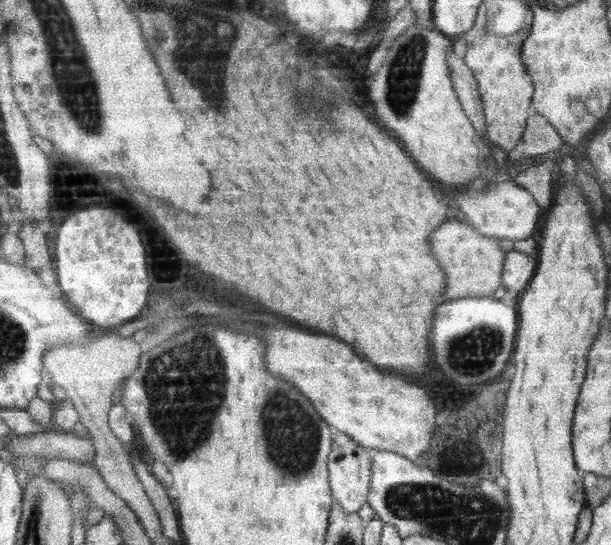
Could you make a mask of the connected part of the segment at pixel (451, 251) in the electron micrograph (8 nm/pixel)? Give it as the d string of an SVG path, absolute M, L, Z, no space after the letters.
M456 215L448 219L436 235L432 235L432 251L440 262L440 268L447 272L446 300L490 296L503 285L503 270L507 263L507 253L502 251L498 239L479 233L472 224L467 224Z

